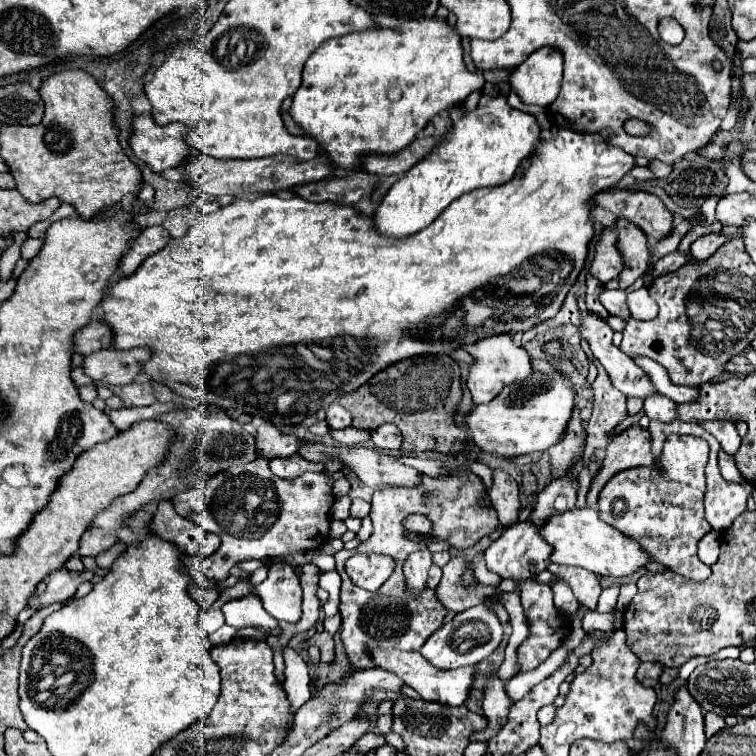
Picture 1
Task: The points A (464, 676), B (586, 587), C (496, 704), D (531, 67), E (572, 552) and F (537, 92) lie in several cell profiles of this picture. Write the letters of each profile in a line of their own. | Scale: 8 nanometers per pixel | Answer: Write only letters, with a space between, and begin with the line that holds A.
A
B
C
D F
E

